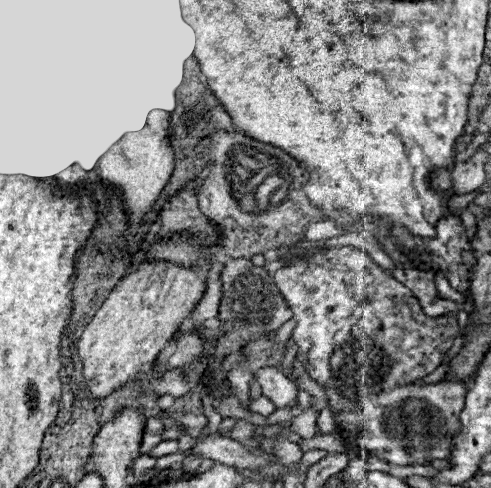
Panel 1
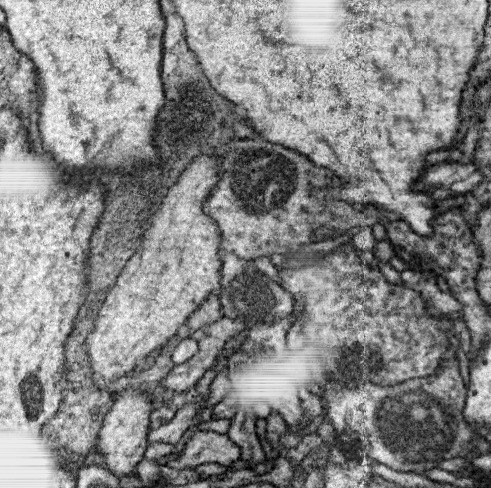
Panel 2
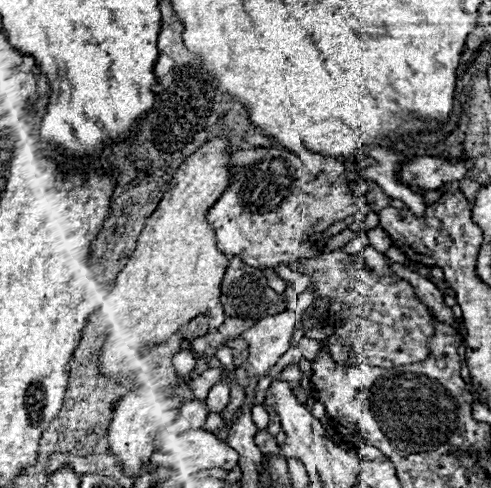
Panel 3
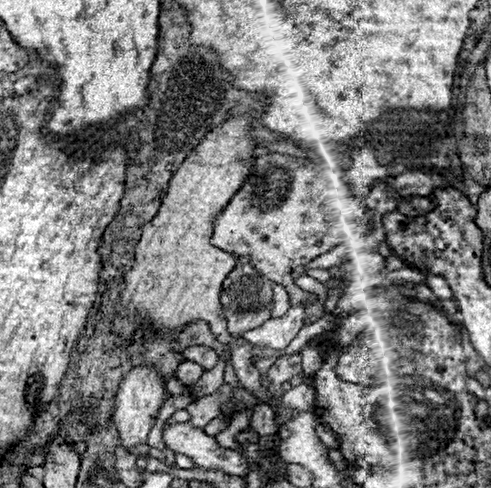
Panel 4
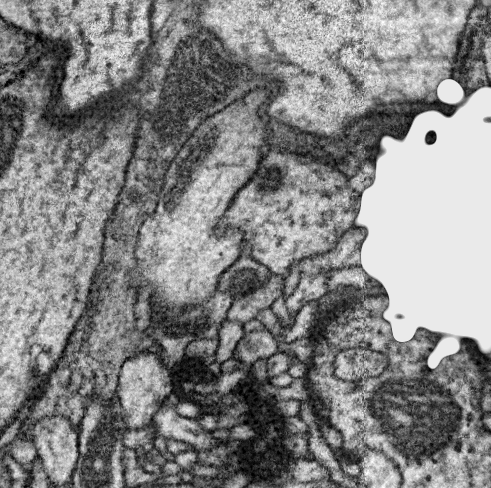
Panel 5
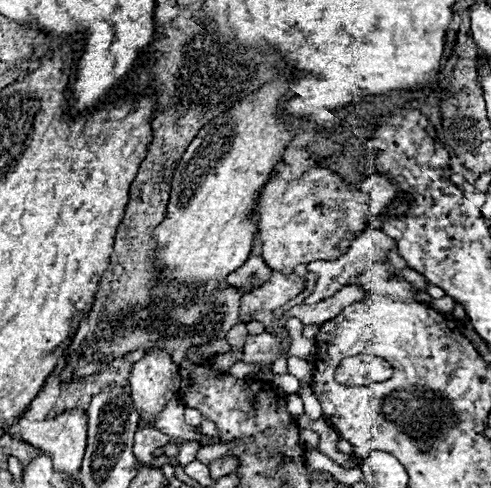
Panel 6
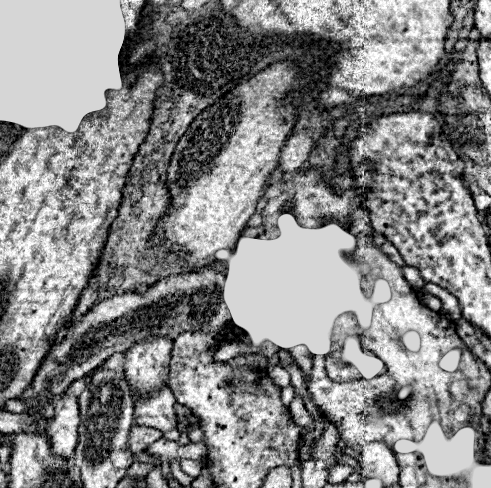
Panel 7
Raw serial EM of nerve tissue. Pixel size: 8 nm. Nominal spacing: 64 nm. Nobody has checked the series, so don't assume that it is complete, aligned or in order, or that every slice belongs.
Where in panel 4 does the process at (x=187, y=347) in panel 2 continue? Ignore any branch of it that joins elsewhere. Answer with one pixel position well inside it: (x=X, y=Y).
(x=190, y=373)

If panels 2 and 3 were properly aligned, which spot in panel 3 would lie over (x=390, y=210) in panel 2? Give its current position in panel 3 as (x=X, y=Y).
(x=387, y=197)

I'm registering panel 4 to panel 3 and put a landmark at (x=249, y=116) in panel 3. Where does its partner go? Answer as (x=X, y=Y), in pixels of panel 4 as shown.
(x=252, y=118)

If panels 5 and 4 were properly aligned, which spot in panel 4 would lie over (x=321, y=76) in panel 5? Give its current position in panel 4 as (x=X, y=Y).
(x=319, y=70)

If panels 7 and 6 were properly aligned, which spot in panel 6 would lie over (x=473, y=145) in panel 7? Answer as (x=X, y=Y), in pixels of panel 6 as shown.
(x=466, y=140)

